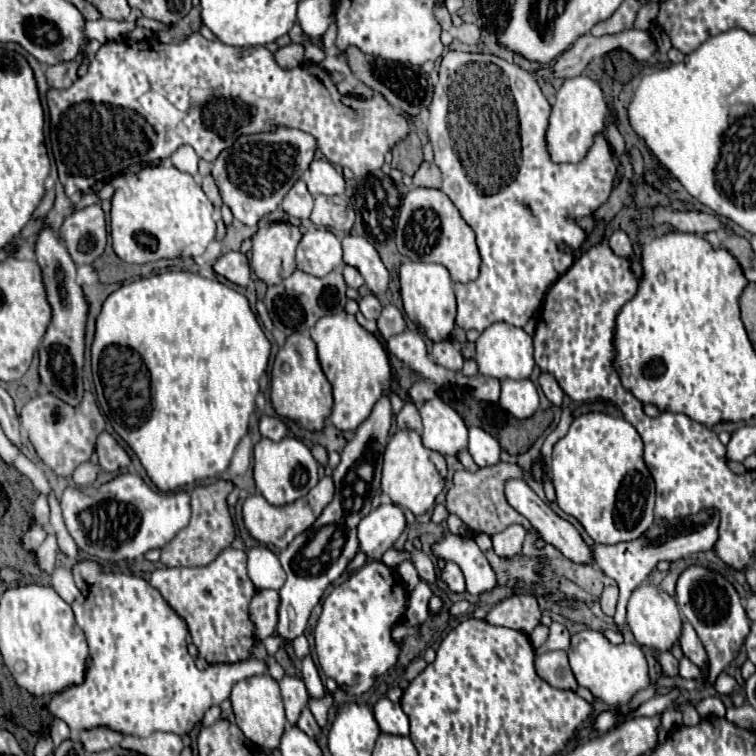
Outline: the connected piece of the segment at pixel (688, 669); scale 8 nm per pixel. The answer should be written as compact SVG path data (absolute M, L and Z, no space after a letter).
M684 657L680 661L680 677L684 677L684 679L696 679L696 677L700 677L700 669L694 667L694 663L690 659Z

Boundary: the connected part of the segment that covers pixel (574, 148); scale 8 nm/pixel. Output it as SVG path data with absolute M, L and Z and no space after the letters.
M578 75L570 77L562 83L556 93L556 101L552 105L552 113L548 119L546 131L546 149L554 163L578 163L586 157L594 137L606 129L608 107L604 103L602 89L592 79Z

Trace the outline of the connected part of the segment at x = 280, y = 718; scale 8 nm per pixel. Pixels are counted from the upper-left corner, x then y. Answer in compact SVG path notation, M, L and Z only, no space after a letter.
M254 675L254 677L238 681L232 689L230 699L232 699L234 715L236 715L236 725L242 729L242 733L262 751L268 751L268 753L276 751L286 727L284 703L282 703L278 683L270 675Z

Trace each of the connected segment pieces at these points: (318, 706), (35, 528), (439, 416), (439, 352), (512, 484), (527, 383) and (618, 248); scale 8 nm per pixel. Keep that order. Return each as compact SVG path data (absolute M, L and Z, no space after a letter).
M325 694L321 699L310 699L308 701L308 709L312 711L312 715L320 727L324 727L328 720L328 711L333 703L333 698L330 694Z
M32 525L32 527L24 533L24 539L22 539L24 549L28 549L28 551L36 551L36 549L44 543L46 535L48 535L46 529L42 529L40 525Z
M430 399L420 409L424 431L422 441L428 449L446 455L458 455L468 447L468 427L462 417L442 399Z
M450 341L434 343L434 347L432 347L432 359L434 359L438 365L442 365L442 367L454 371L454 373L460 371L460 369L462 369L462 363L464 363L460 349L456 349Z
M510 479L506 483L506 499L508 499L508 503L518 513L522 513L532 523L532 527L542 535L542 539L546 543L550 543L552 547L556 547L566 559L570 559L574 563L582 563L582 565L590 565L594 561L592 549L590 549L590 545L586 545L586 541L582 539L582 535L578 533L578 529L574 525L570 525L566 519L562 519L560 515L556 515L552 511L552 507L546 501L542 501L522 479Z
M504 379L500 407L510 411L516 419L528 419L538 409L538 391L530 379Z
M614 231L612 235L616 235L616 237L608 239L610 249L616 251L620 257L632 257L632 243L630 243L628 235L624 231Z

